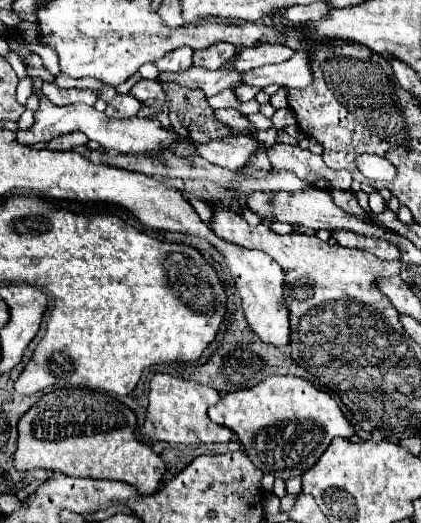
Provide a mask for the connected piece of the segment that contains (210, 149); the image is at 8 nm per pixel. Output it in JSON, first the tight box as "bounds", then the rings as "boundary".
{"bounds":[191,135,257,169],"boundary":[[[229,135],[229,137],[225,137],[225,139],[215,139],[215,141],[209,141],[209,143],[195,143],[195,141],[191,141],[193,145],[195,145],[195,151],[203,157],[203,159],[207,159],[209,163],[215,163],[215,165],[219,165],[219,167],[225,167],[225,169],[239,169],[239,167],[243,167],[243,165],[247,165],[249,163],[249,157],[255,153],[255,149],[257,149],[257,141],[255,141],[255,137],[251,137],[251,135]]]}

